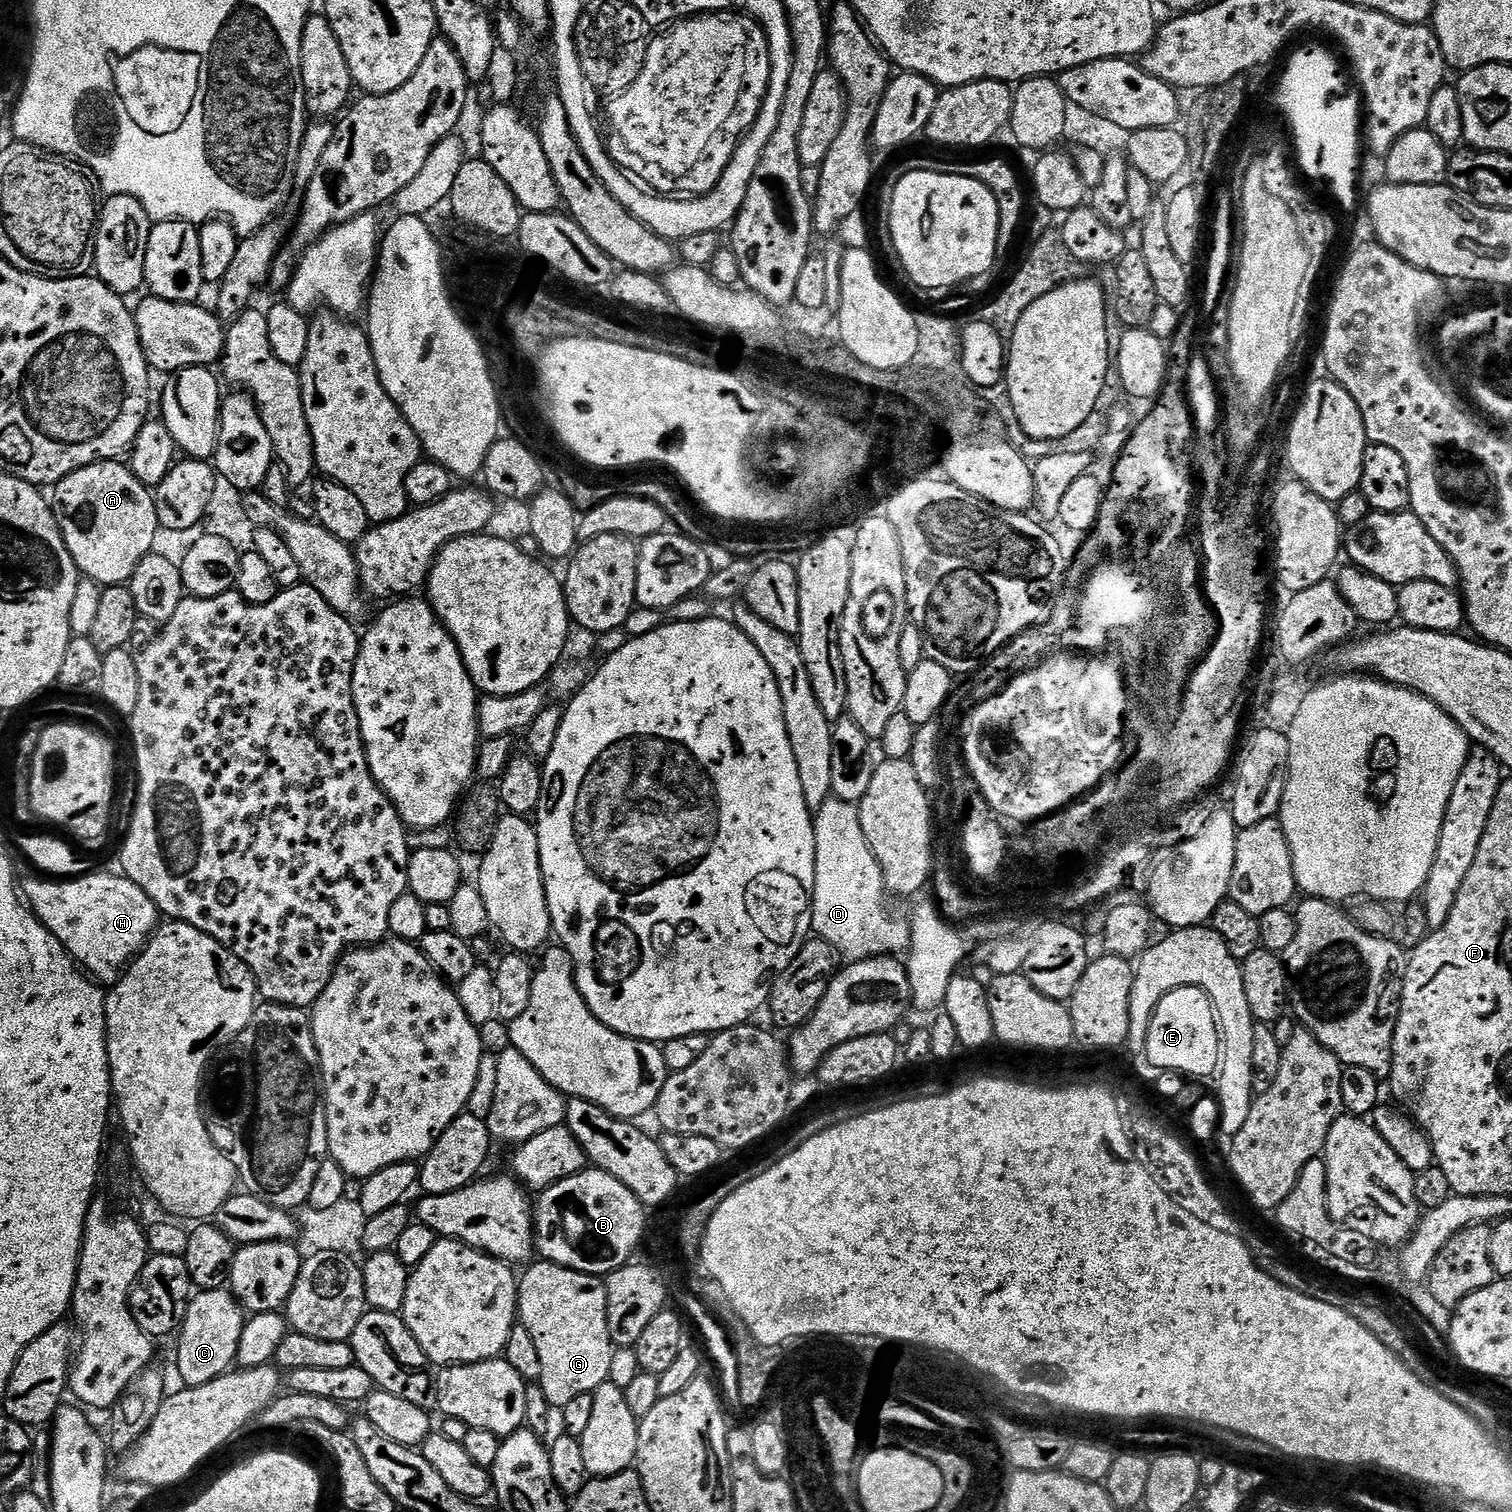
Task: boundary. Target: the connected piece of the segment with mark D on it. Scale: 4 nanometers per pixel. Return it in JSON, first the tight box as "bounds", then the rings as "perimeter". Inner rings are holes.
{"bounds":[810,799,912,962],"perimeter":[[[830,799],[821,808],[815,809],[814,823],[816,826],[816,885],[812,891],[810,909],[812,932],[819,939],[830,942],[848,962],[903,953],[912,943],[912,926],[905,917],[903,920],[902,917],[895,916],[891,906],[888,905],[890,893],[884,881],[884,871],[866,842],[866,834],[862,834],[859,807],[845,800]]]}

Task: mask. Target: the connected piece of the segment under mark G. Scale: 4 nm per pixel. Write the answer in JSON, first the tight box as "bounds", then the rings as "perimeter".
{"bounds":[516,1258,614,1410],"perimeter":[[[543,1258],[529,1263],[523,1272],[516,1289],[518,1320],[526,1326],[526,1330],[530,1330],[530,1338],[534,1338],[542,1361],[542,1374],[538,1381],[540,1388],[545,1392],[545,1398],[551,1407],[562,1410],[566,1402],[578,1398],[578,1394],[593,1393],[598,1386],[608,1383],[614,1351],[608,1325],[608,1286],[599,1276],[582,1274]]]}

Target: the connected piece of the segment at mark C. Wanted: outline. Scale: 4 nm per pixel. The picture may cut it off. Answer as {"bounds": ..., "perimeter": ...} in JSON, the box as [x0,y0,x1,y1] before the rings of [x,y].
{"bounds":[176,1288,246,1387],"perimeter":[[[215,1288],[209,1292],[199,1291],[188,1304],[186,1318],[180,1325],[176,1339],[176,1368],[185,1387],[205,1385],[214,1378],[223,1376],[236,1364],[238,1342],[246,1313],[231,1291]]]}

